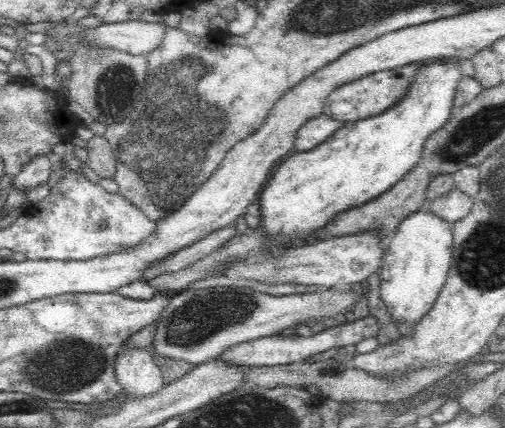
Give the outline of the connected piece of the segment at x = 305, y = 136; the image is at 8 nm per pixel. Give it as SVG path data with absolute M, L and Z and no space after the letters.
M320 115L314 119L310 119L308 123L304 123L295 135L296 151L310 151L314 147L319 146L322 142L330 137L342 122L331 119L326 115Z

